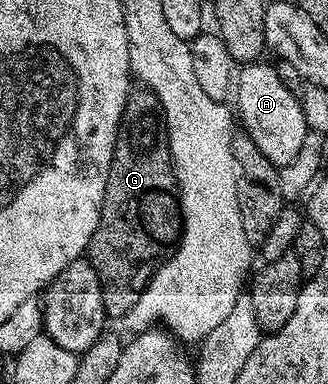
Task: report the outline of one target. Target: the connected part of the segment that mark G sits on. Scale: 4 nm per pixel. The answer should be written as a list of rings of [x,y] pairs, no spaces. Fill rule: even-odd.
[[[134,90],[126,98],[122,124],[118,128],[108,186],[100,210],[100,222],[92,234],[85,255],[100,278],[107,317],[125,318],[128,310],[140,302],[140,294],[150,284],[159,268],[174,255],[182,234],[182,210],[176,195],[174,166],[170,163],[170,143],[166,140],[163,121],[160,119],[158,99],[148,90]]]

